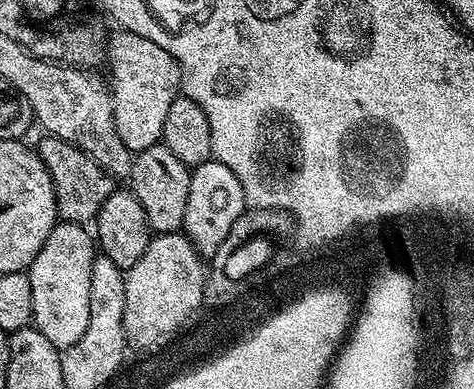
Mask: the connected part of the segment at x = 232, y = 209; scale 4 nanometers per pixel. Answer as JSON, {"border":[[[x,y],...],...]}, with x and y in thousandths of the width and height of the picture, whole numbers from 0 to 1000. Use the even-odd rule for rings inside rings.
{"border":[[[451,411],[435,416],[403,437],[399,517],[390,524],[384,599],[395,604],[430,666],[443,668],[458,648],[460,632],[473,625],[483,586],[521,537],[517,483],[508,483],[508,463],[500,463],[489,434],[475,432],[475,422]]]}

